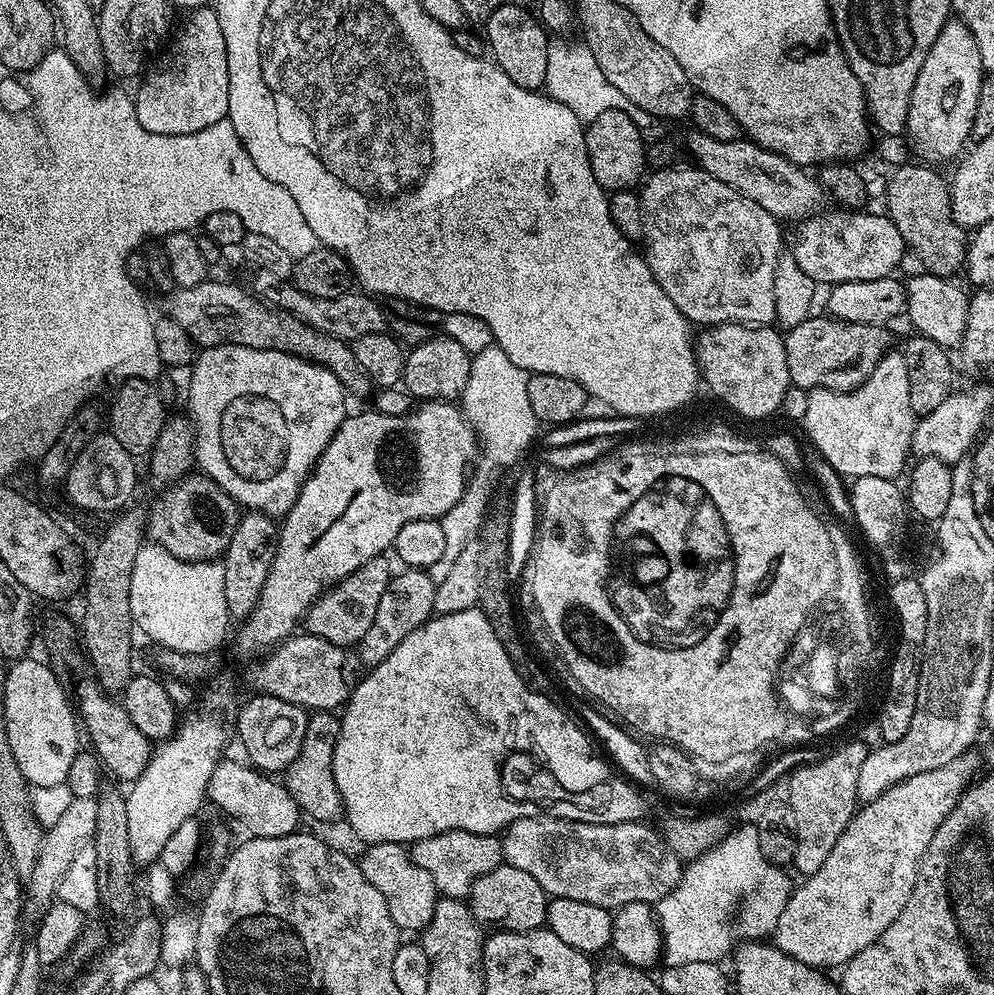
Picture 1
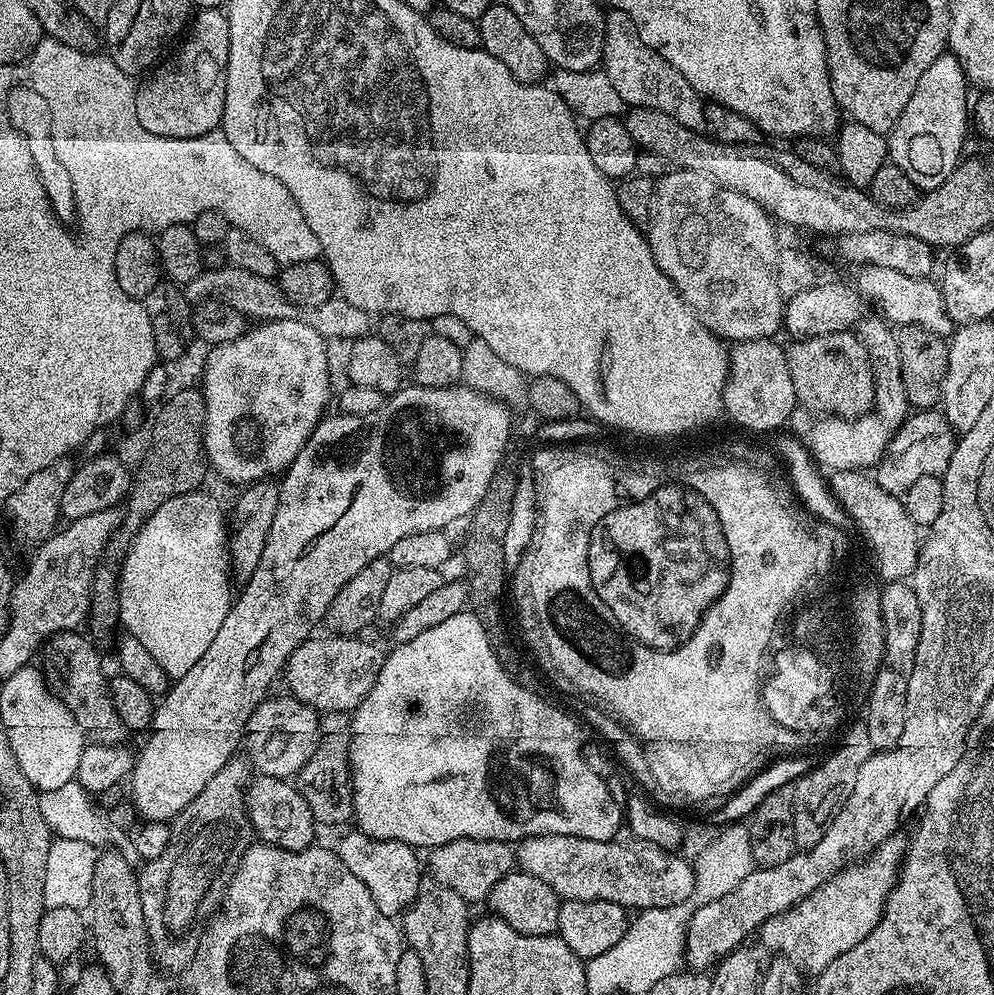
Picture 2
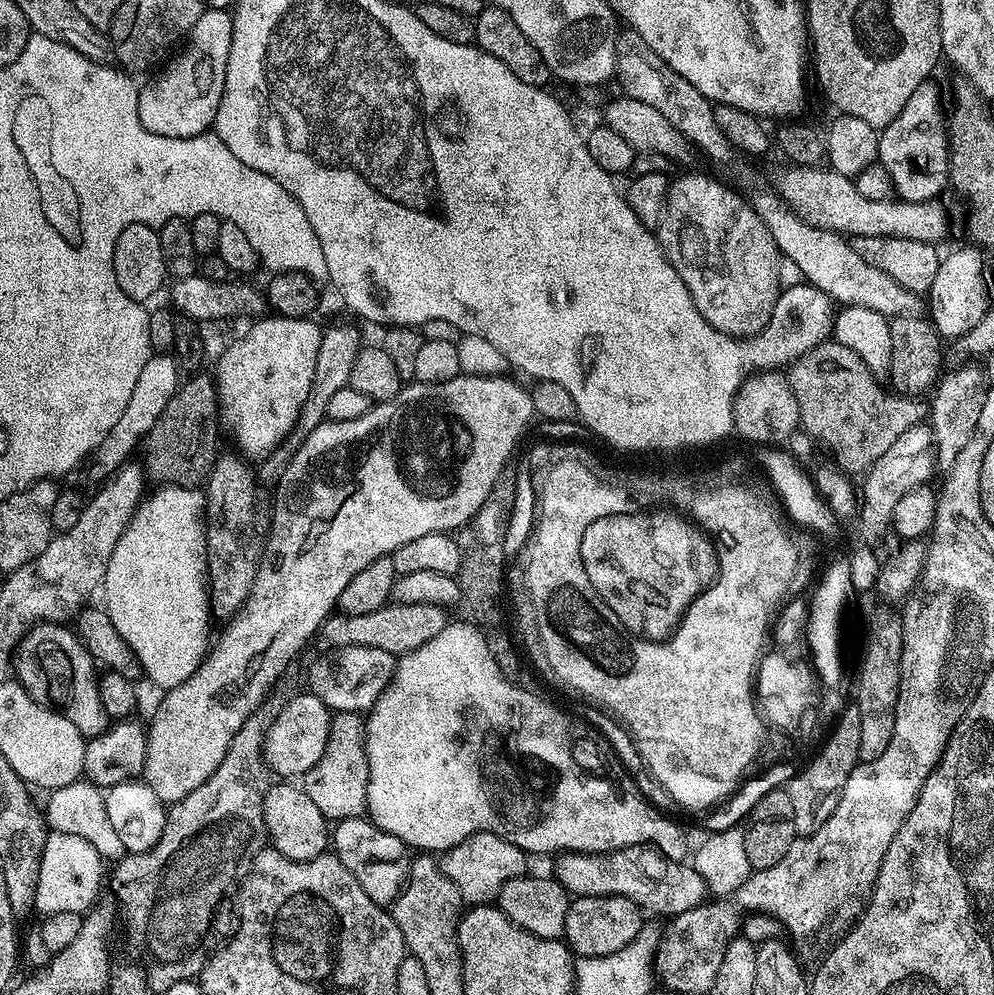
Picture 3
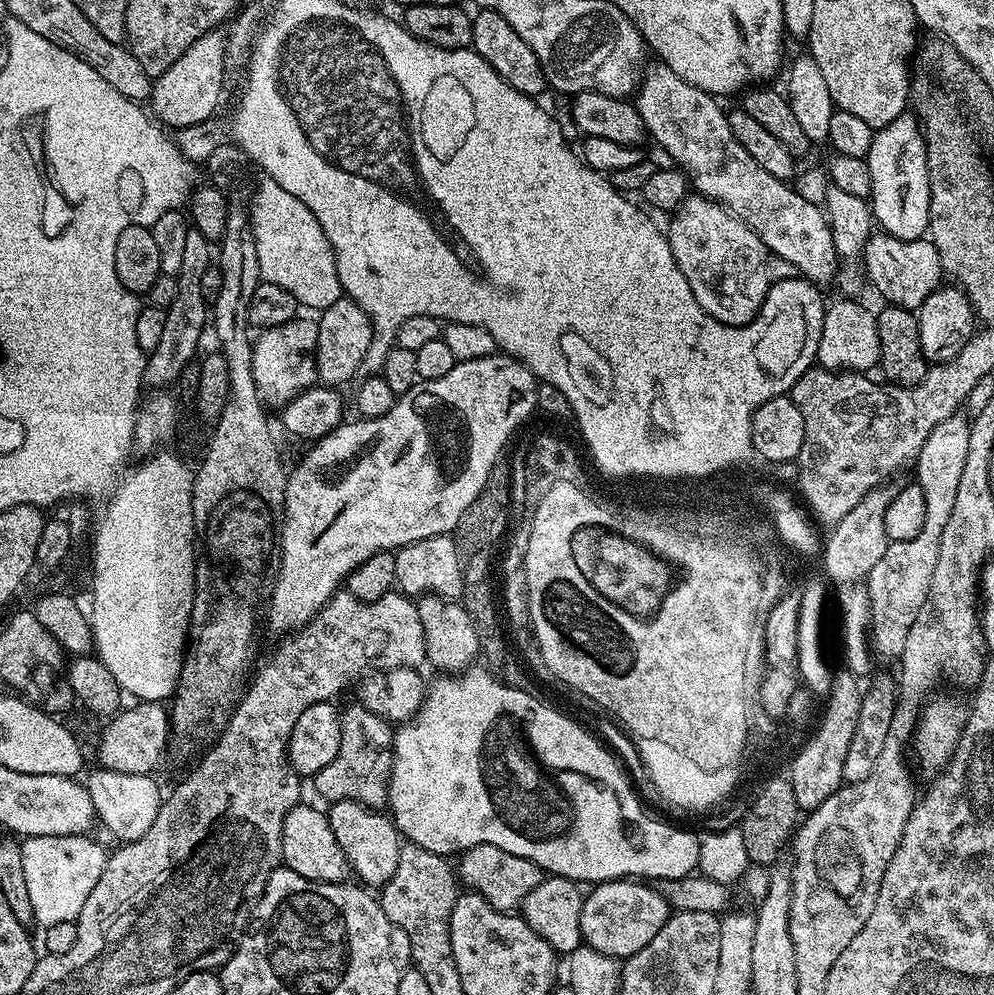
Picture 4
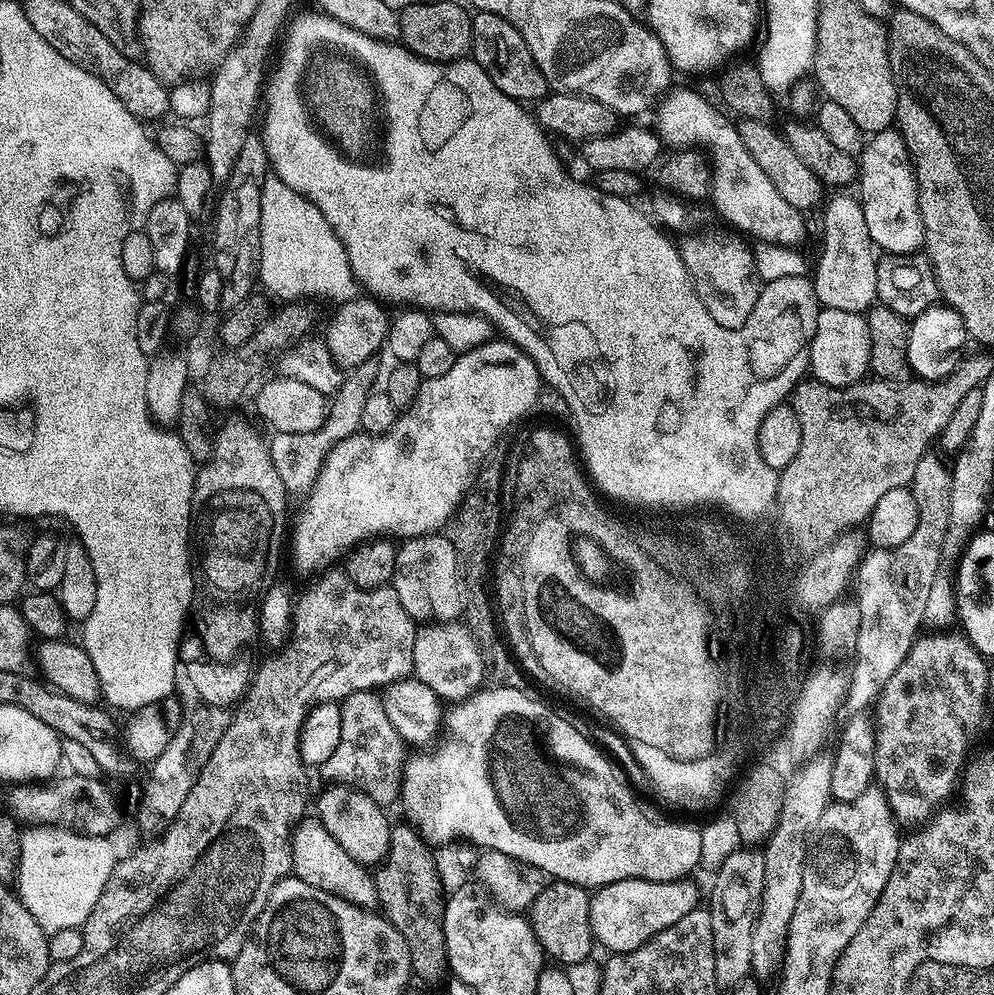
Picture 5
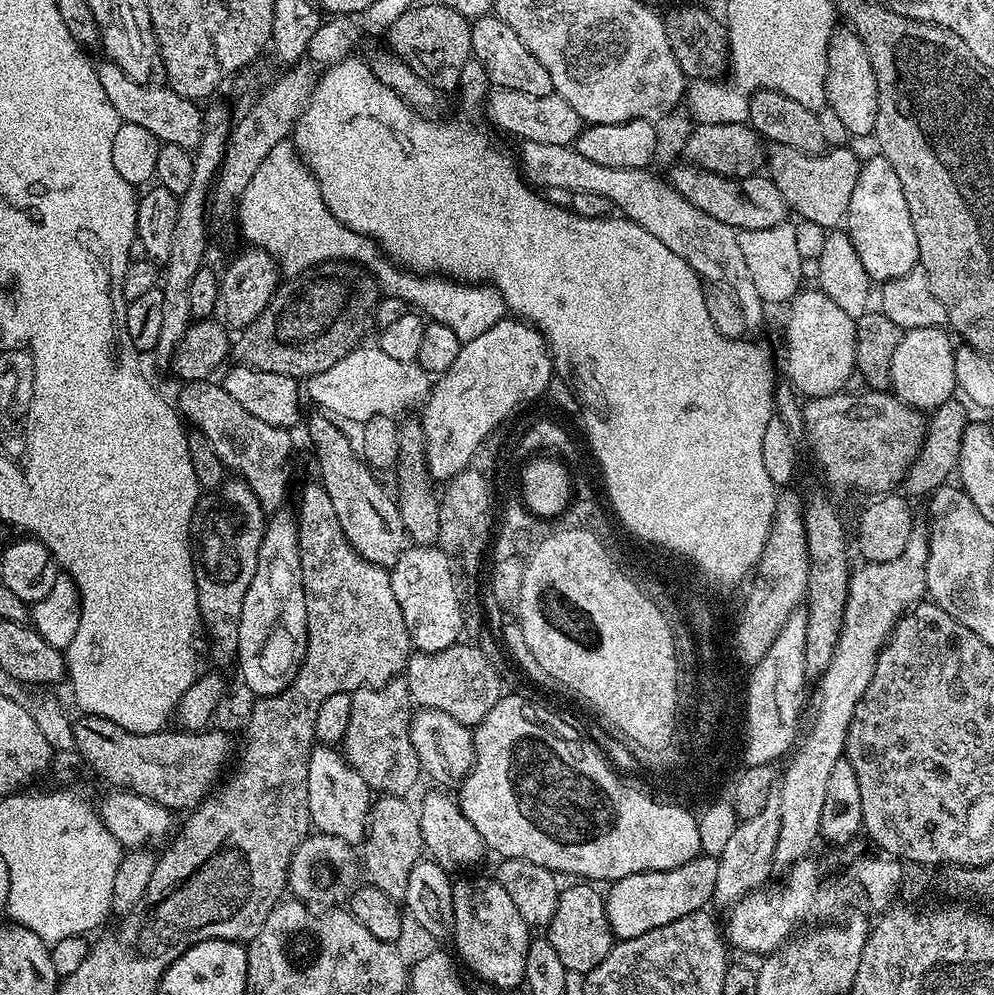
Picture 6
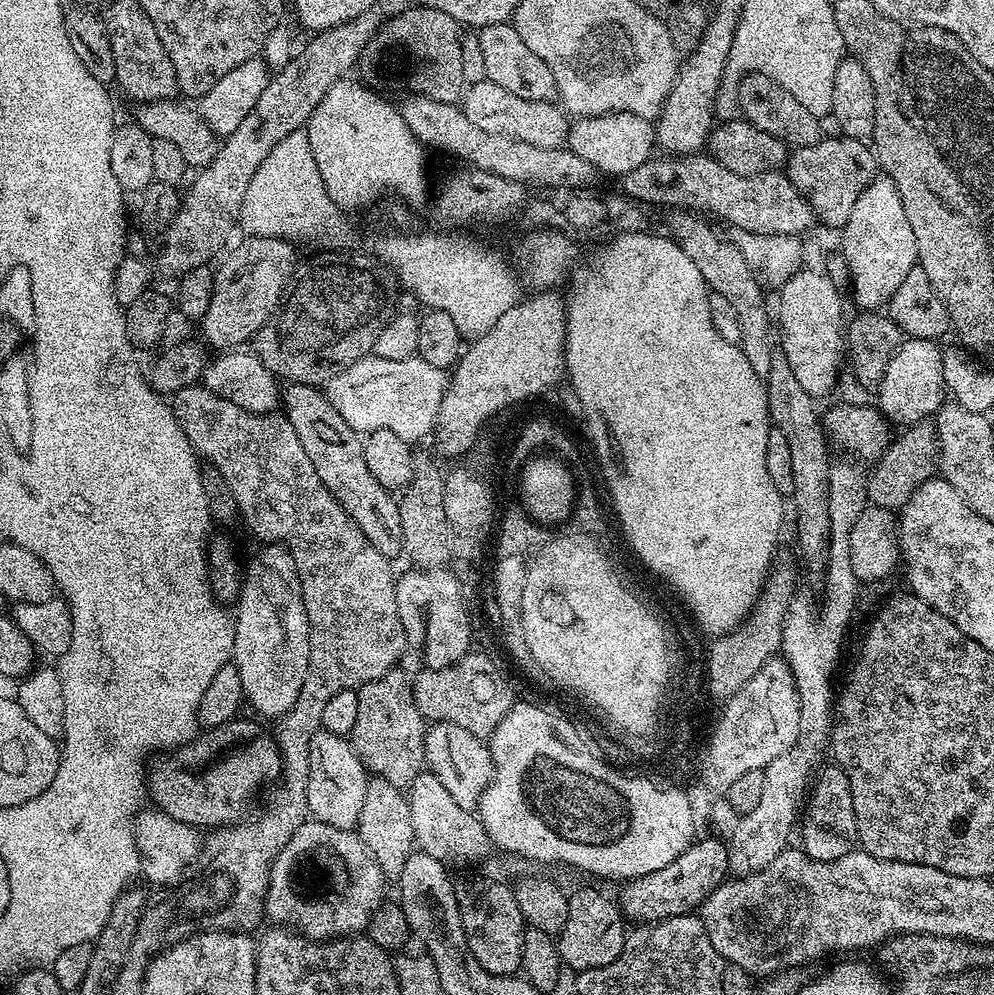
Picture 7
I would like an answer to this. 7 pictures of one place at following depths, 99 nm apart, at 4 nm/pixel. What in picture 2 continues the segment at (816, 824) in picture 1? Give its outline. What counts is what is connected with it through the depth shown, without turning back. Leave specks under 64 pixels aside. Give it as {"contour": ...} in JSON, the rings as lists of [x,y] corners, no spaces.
{"contour":[[[856,722],[849,727],[846,741],[847,744],[844,744],[844,747],[836,752],[836,755],[828,760],[819,771],[804,772],[801,775],[802,778],[799,777],[796,780],[795,803],[792,810],[796,814],[794,838],[797,849],[813,848],[820,841],[824,829],[828,827],[842,798],[848,796],[850,790],[854,790],[854,781],[858,779],[858,770],[862,766],[862,762],[866,762],[872,757],[874,750],[870,746],[870,734],[866,734],[866,726],[863,722]]]}

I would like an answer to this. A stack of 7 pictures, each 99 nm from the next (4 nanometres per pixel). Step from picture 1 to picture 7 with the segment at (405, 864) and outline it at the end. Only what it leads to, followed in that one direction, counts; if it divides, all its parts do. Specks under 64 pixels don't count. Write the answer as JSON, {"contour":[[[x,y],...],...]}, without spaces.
{"contour":[[[323,730],[313,734],[308,771],[308,811],[321,824],[355,829],[358,813],[362,811],[362,802],[366,798],[369,779],[364,763],[345,737]]]}

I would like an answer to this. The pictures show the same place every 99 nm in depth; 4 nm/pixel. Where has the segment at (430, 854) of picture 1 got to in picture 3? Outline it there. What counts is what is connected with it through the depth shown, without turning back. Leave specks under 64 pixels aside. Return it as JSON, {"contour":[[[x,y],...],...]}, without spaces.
{"contour":[[[476,832],[439,857],[440,869],[454,886],[458,886],[461,901],[468,906],[491,905],[506,882],[529,871],[528,860],[526,853],[514,846],[514,842],[506,842],[506,838],[498,838],[498,834],[489,832]]]}

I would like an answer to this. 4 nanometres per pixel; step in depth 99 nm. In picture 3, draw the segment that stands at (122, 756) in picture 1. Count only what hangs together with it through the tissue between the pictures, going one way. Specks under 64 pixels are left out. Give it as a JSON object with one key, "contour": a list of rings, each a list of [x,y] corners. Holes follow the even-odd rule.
{"contour":[[[41,622],[31,628],[32,644],[40,644],[40,662],[44,660],[44,668],[48,668],[48,680],[52,680],[52,696],[56,700],[68,700],[68,708],[63,711],[74,726],[86,738],[102,734],[110,726],[110,717],[100,701],[97,665],[80,637],[71,627],[60,622]],[[52,668],[56,668],[56,676],[52,676]]]}

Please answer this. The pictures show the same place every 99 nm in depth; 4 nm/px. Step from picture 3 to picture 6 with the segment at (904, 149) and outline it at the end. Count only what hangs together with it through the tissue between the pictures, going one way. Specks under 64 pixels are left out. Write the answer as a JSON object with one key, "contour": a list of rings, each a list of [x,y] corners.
{"contour":[[[873,154],[861,163],[858,186],[850,194],[847,224],[846,233],[872,282],[893,280],[917,267],[918,234],[914,234],[910,222],[910,206],[906,206],[906,194],[902,194],[902,182],[898,182],[894,166],[884,156]]]}

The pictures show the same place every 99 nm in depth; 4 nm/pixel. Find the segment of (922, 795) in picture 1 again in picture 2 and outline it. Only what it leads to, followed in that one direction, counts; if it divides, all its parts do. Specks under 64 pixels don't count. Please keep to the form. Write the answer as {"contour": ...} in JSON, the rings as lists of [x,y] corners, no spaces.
{"contour":[[[897,834],[884,840],[874,852],[847,865],[837,876],[831,876],[802,902],[765,920],[758,929],[761,942],[776,952],[772,954],[794,962],[802,974],[818,974],[826,970],[838,954],[846,954],[846,950],[858,946],[858,942],[878,926],[888,895],[896,884],[906,851],[906,840],[902,836]]]}

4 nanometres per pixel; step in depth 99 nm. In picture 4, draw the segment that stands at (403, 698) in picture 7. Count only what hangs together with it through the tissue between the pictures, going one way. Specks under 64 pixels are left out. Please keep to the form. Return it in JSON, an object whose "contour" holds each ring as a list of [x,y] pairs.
{"contour":[[[356,702],[353,708],[340,712],[342,742],[338,754],[330,766],[326,766],[314,778],[316,792],[327,802],[353,800],[373,810],[388,808],[388,783],[392,777],[392,746],[394,728],[378,714]]]}

